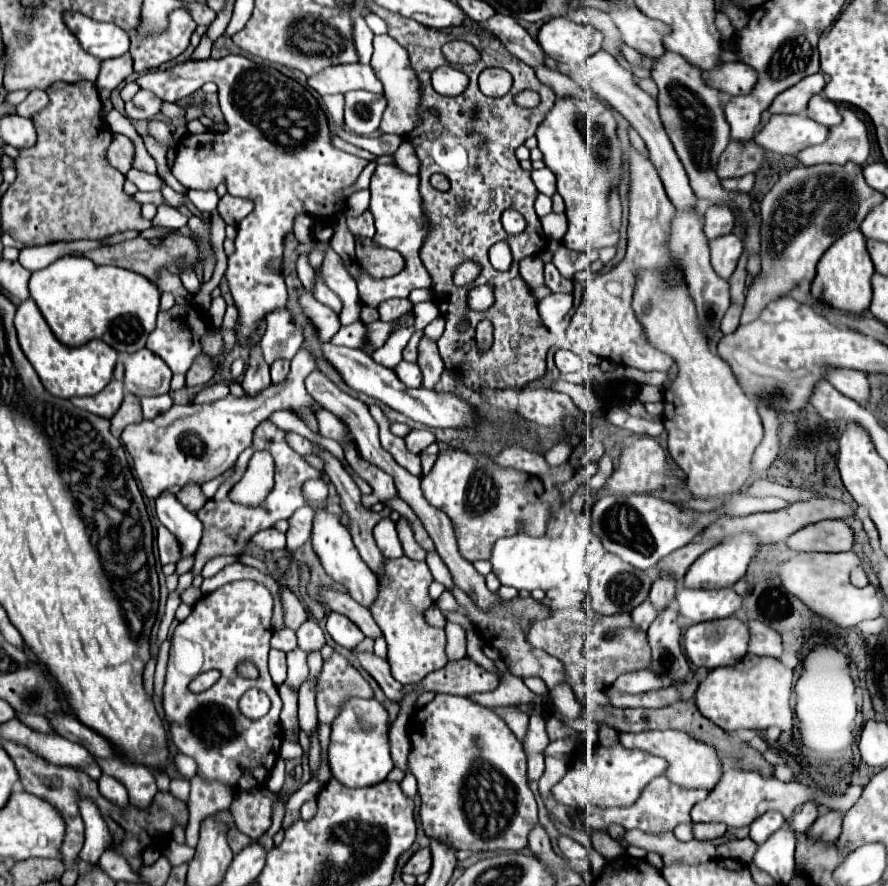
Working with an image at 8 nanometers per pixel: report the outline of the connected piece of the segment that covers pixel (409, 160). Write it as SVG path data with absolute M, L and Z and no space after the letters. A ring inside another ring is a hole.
M406 139L402 141L402 145L400 145L398 151L394 153L394 163L396 163L402 171L406 171L406 173L410 173L410 175L416 175L416 173L418 173L420 163L418 163L414 145L412 145L410 141L406 141Z

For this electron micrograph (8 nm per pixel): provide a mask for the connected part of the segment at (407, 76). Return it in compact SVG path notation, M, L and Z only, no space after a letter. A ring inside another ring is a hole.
M376 35L374 37L374 55L372 55L372 67L378 75L378 79L384 85L384 95L388 99L388 107L382 115L380 131L382 133L392 133L392 135L406 135L420 123L418 107L420 107L420 79L416 77L416 71L410 67L408 51L394 41L390 35Z

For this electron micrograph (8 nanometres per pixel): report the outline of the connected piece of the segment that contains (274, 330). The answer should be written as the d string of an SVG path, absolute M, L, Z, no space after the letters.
M288 307L266 315L266 333L260 339L260 345L268 365L276 359L292 359L302 345L302 339L302 325L292 321L292 311Z

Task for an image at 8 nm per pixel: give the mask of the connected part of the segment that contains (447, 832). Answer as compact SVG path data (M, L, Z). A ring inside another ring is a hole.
M438 693L428 705L424 705L422 709L418 709L412 717L412 729L408 731L410 735L410 755L408 755L408 763L412 773L418 779L418 793L422 797L422 805L420 805L420 821L422 827L426 831L426 835L430 839L438 839L442 843L452 845L454 849L472 849L472 851L522 851L528 845L528 833L530 827L538 825L538 813L536 813L536 799L528 787L528 779L526 779L526 755L524 749L520 745L520 741L516 739L516 735L510 731L510 727L490 709L484 705L478 705L474 701L470 701L468 697L458 697L458 695L446 695L446 693Z

